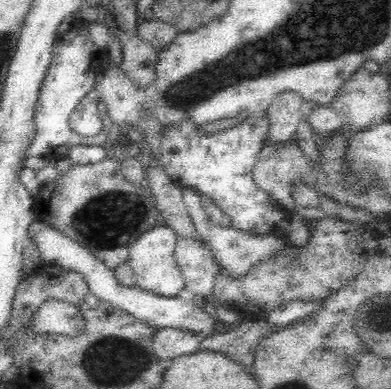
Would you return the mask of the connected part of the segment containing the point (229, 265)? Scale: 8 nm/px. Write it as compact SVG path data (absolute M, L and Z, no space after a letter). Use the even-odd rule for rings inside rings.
M181 186L182 198L184 206L191 216L193 225L196 227L200 236L207 240L208 246L212 248L217 264L219 264L220 277L229 272L231 276L244 276L254 264L270 258L274 252L282 250L286 242L282 238L274 234L250 234L234 227L226 228L214 224L208 214L205 213L204 207L201 203L201 194L190 188L189 186Z

